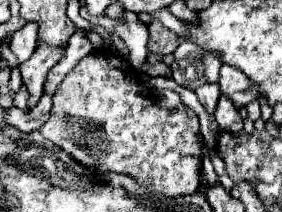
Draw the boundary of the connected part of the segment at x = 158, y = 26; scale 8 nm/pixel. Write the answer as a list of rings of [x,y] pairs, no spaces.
[[[154,21],[152,25],[148,25],[148,49],[150,53],[160,53],[160,55],[172,55],[176,51],[176,47],[180,45],[180,39],[176,37],[176,33],[168,31],[162,23]]]

